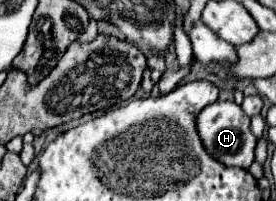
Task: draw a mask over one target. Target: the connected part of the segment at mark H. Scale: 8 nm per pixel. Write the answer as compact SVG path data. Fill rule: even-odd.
M213 102L209 104L207 108L203 108L197 118L195 118L195 124L197 124L197 132L199 132L199 138L201 142L205 144L205 150L221 164L225 166L237 166L237 168L243 168L247 170L253 162L253 150L255 150L255 136L251 134L249 130L249 118L243 114L241 106L235 104L235 102Z

